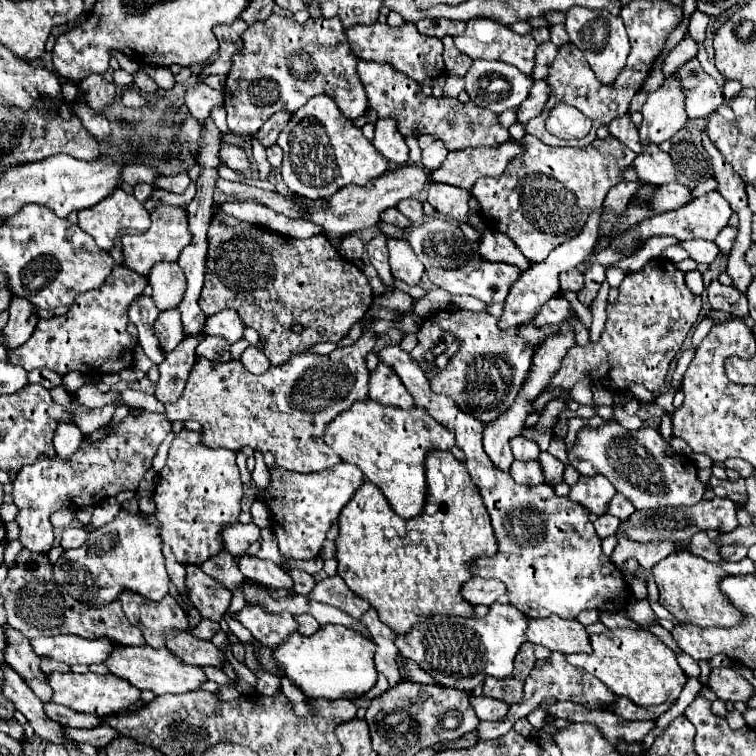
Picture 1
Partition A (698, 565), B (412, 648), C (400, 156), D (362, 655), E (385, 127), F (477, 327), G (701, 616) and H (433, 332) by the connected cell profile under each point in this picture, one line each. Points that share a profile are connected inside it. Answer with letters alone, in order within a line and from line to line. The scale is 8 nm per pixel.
A G
B
C E
D
F H

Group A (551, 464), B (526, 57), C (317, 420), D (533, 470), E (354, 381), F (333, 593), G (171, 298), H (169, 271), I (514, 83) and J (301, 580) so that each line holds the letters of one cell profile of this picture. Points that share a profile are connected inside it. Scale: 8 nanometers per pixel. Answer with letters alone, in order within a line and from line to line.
A
B
C E
D
F
G H
I
J

